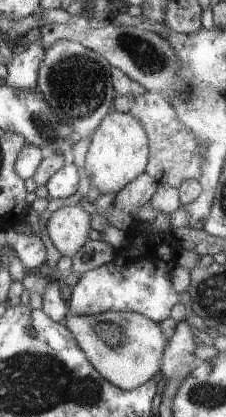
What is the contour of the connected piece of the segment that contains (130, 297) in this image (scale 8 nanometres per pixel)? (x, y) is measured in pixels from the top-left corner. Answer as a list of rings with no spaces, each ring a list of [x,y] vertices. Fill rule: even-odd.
[[[158,212],[152,221],[133,225],[130,242],[125,248],[119,248],[109,264],[83,272],[79,281],[72,289],[69,308],[71,314],[77,316],[100,314],[108,311],[129,311],[148,317],[159,323],[171,314],[171,308],[181,301],[181,296],[173,290],[171,272],[176,267],[176,252],[179,250],[179,240],[174,238],[171,214]],[[153,246],[159,248],[151,250]],[[166,246],[166,249],[163,249]],[[156,250],[156,252],[155,252]]]

